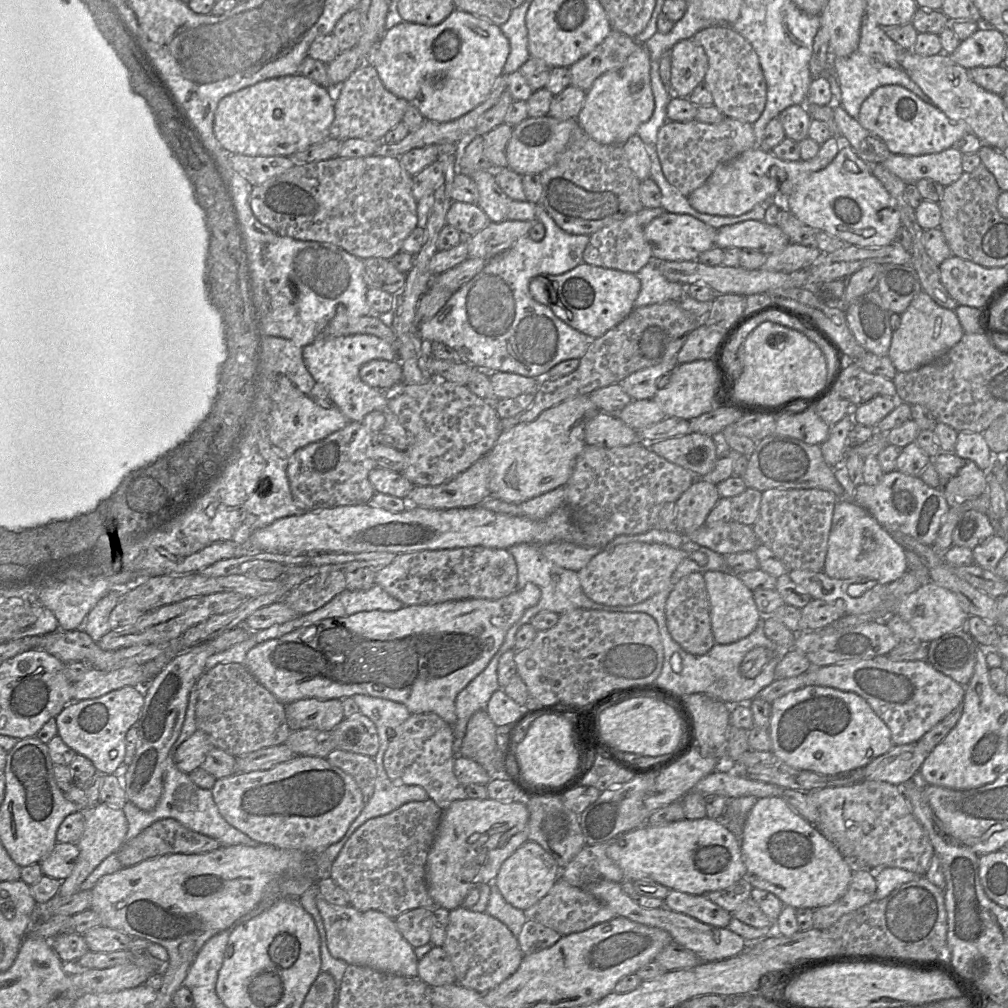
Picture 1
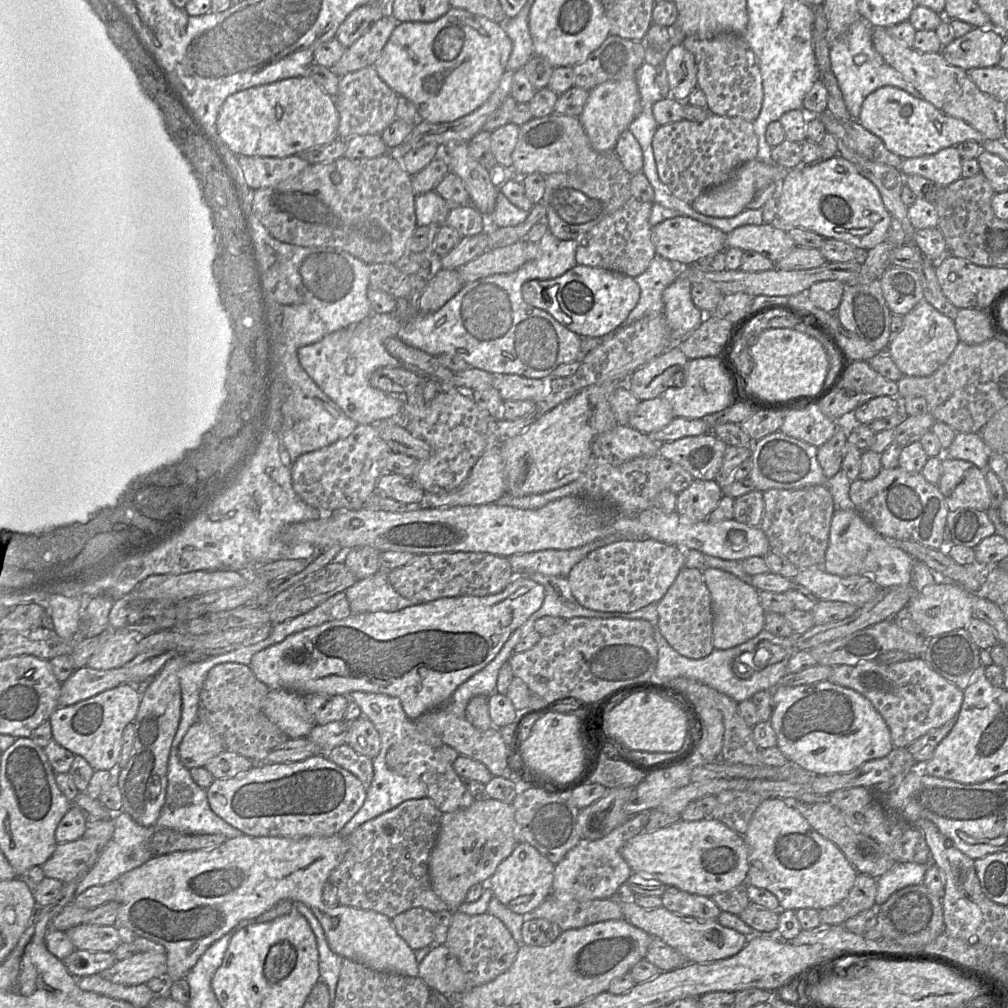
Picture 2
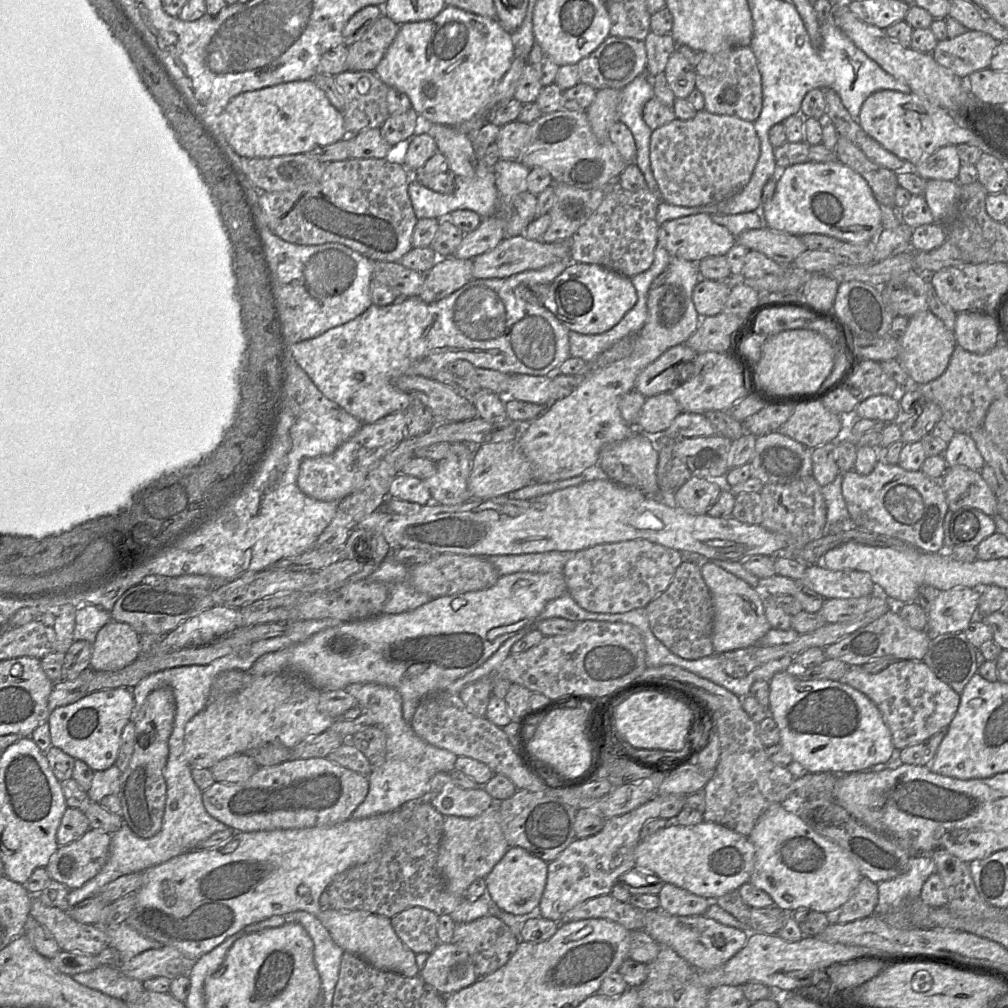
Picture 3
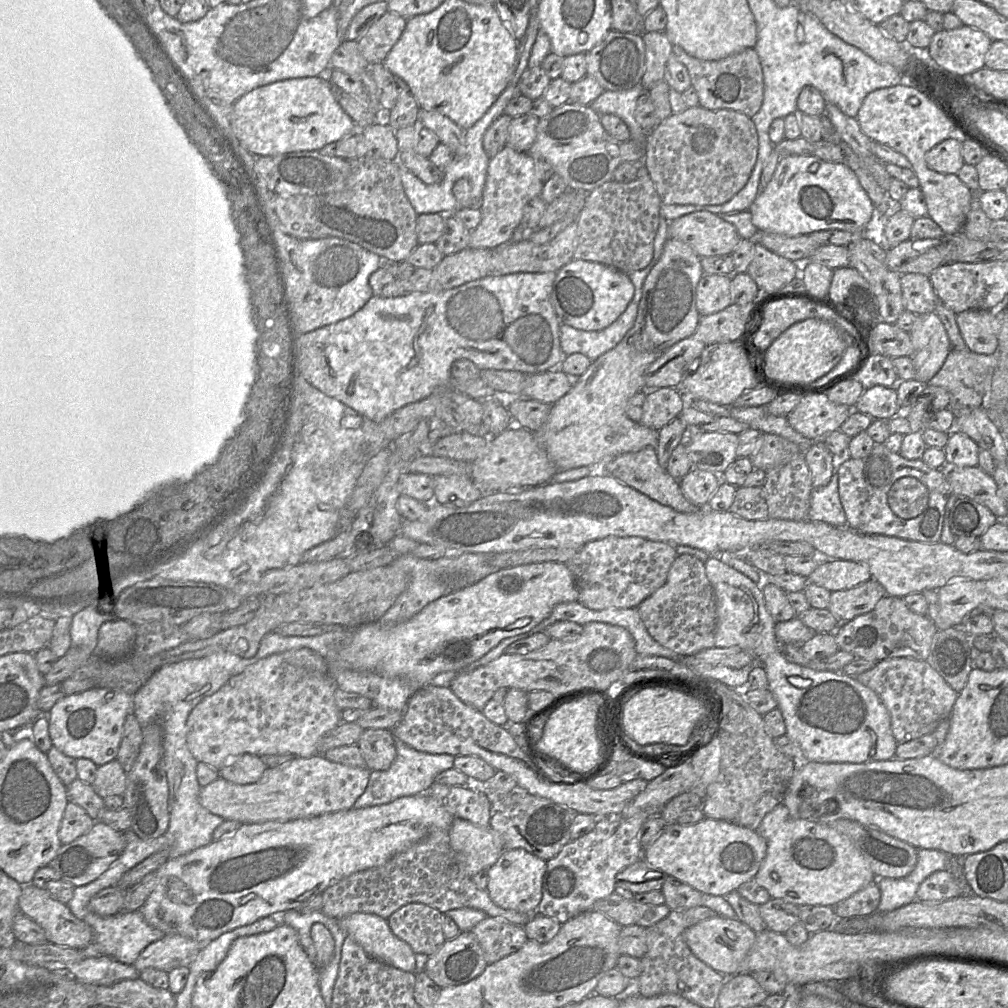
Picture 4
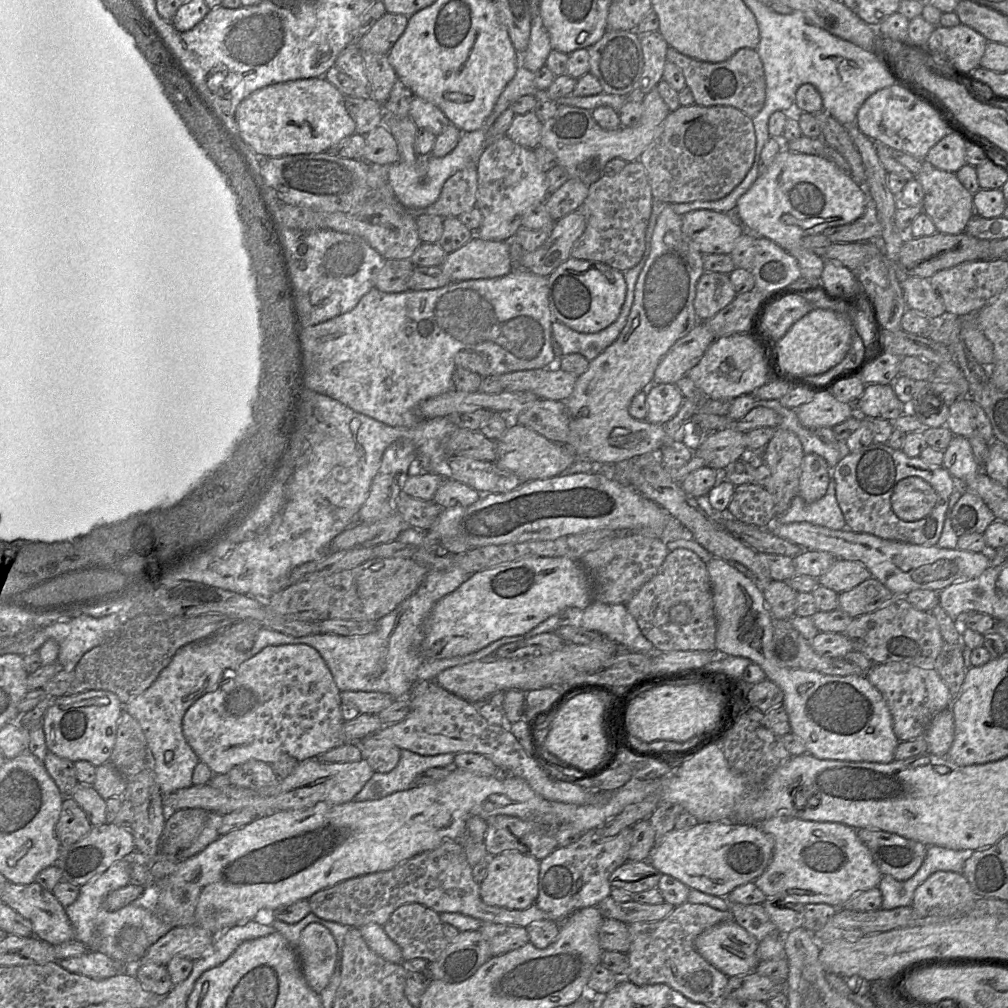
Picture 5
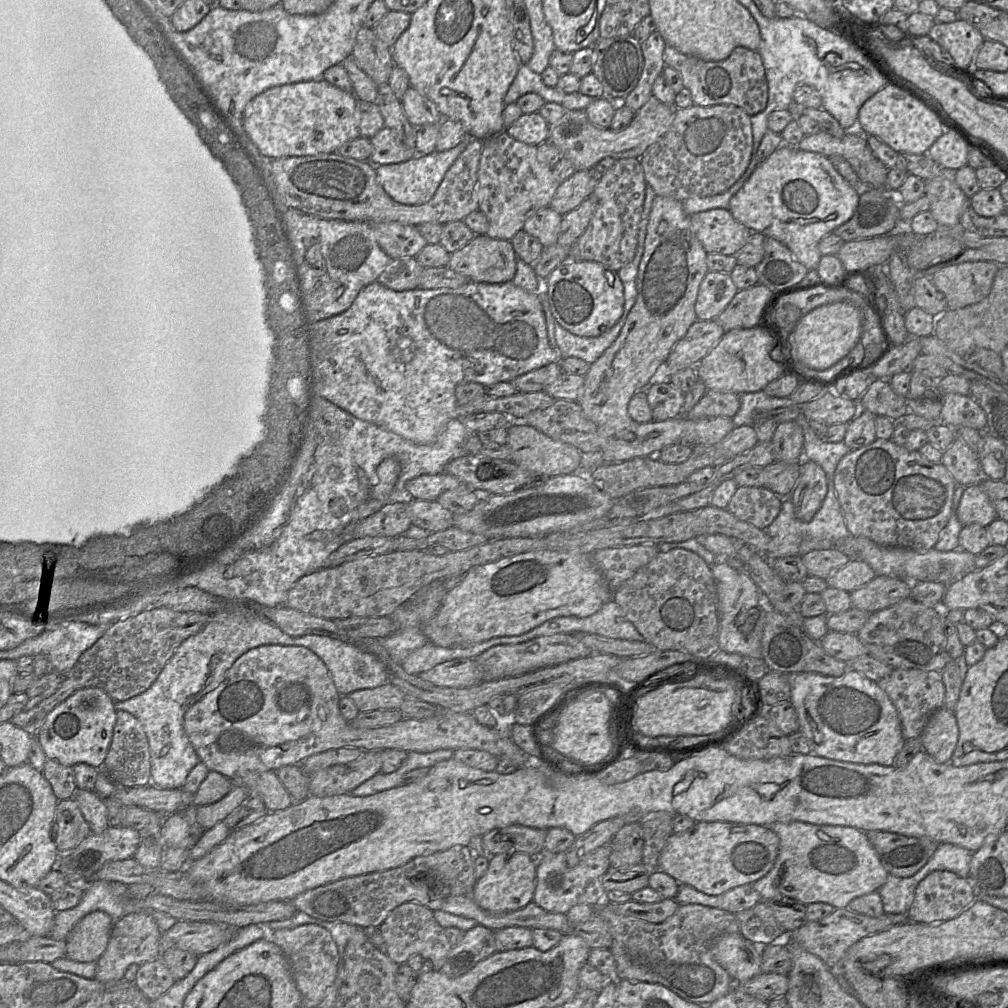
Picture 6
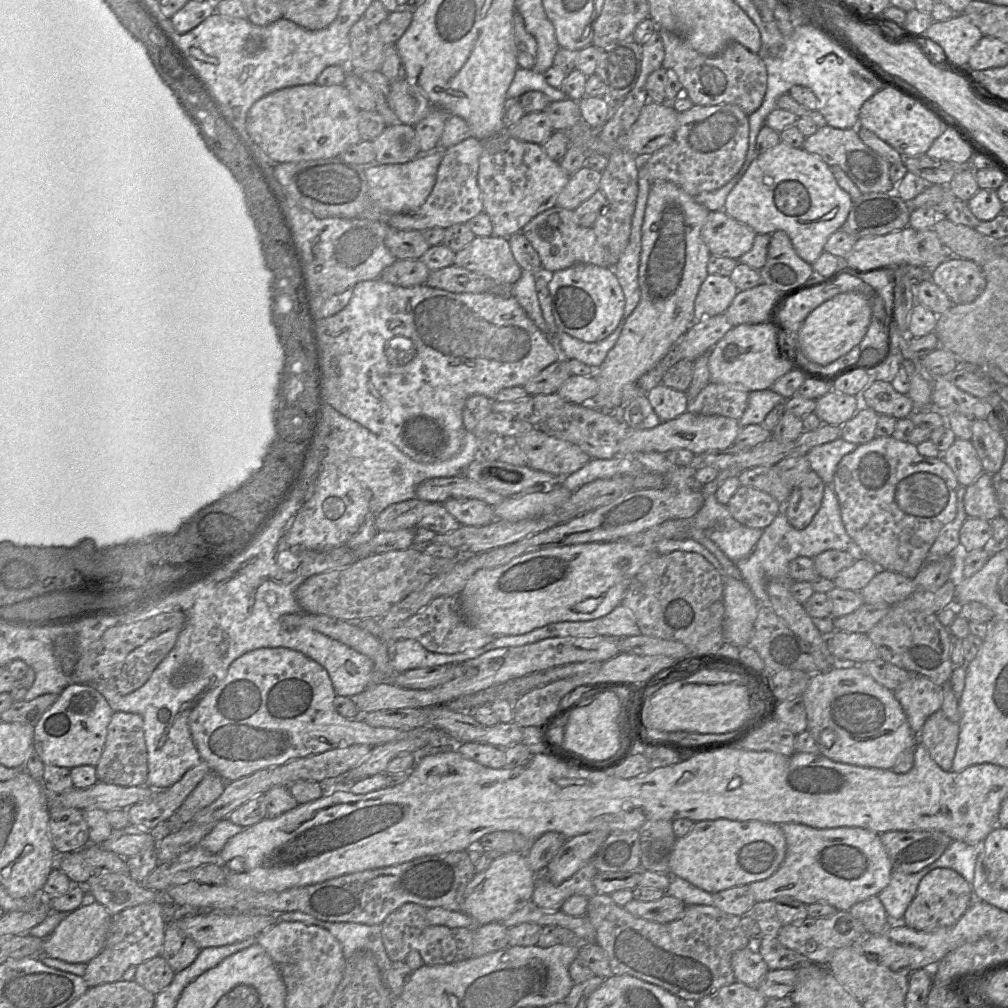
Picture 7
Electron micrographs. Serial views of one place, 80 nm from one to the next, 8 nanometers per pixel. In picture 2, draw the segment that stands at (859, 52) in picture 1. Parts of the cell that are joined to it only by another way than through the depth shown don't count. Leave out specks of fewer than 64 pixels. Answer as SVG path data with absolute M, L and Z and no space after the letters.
M859 17L829 47L832 71L837 79L846 108L854 120L858 120L865 98L873 91L884 86L893 86L916 98L924 99L921 93L910 82L906 81L898 71L888 65L875 50L872 43L872 28L873 26L868 20Z

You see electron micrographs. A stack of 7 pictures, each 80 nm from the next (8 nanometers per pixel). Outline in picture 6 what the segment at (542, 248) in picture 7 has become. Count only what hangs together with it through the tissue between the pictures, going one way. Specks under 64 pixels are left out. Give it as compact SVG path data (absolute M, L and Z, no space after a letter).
M542 208L526 220L523 230L539 239L544 247L551 246L558 240L562 219L552 208Z

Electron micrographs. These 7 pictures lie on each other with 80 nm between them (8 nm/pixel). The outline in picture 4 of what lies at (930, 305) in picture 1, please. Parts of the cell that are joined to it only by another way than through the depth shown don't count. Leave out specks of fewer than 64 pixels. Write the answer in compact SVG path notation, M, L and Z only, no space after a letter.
M935 312L918 315L909 334L914 346L912 360L916 370L916 380L927 383L943 366L952 350L951 342L942 321Z

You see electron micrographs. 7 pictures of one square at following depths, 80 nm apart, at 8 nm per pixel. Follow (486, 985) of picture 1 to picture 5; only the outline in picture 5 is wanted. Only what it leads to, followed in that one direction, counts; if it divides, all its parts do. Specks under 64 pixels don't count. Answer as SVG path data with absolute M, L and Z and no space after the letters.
M484 922L479 932L488 942L492 956L499 956L518 949L529 942L528 931L519 925Z

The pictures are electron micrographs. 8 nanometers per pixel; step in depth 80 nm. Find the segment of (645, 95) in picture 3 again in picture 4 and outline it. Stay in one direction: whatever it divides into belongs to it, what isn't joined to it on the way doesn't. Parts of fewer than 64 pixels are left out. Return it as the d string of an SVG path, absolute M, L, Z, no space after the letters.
M640 83L629 90L604 91L589 106L599 115L614 114L618 116L628 126L631 139L645 144L648 132L637 123L634 117L637 100L645 92L647 91Z

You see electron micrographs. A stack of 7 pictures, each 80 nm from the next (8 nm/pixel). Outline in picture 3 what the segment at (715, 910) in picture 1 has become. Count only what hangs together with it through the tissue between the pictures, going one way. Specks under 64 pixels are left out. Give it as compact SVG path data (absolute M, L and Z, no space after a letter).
M664 883L662 890L657 895L660 901L659 909L674 916L705 915L711 903L702 896L668 883Z

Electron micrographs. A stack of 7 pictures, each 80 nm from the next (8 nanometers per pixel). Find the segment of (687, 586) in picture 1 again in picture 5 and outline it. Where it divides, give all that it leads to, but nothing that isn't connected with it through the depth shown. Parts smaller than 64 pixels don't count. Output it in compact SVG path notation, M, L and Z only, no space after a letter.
M691 550L670 551L657 574L625 606L657 652L716 649L716 616L707 564Z

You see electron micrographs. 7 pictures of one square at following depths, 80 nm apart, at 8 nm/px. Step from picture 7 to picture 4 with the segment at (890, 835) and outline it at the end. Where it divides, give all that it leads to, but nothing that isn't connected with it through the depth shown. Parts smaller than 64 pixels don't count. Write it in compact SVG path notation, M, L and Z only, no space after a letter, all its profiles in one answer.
M840 819L832 822L830 827L846 836L852 842L869 864L876 879L903 878L910 874L916 866L918 849L911 844L852 820Z

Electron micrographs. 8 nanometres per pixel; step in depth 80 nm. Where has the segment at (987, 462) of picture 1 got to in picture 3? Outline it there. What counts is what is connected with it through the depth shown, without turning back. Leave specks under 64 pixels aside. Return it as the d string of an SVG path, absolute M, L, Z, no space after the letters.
M956 432L943 453L948 467L964 465L980 471L986 464L975 441L969 433Z

